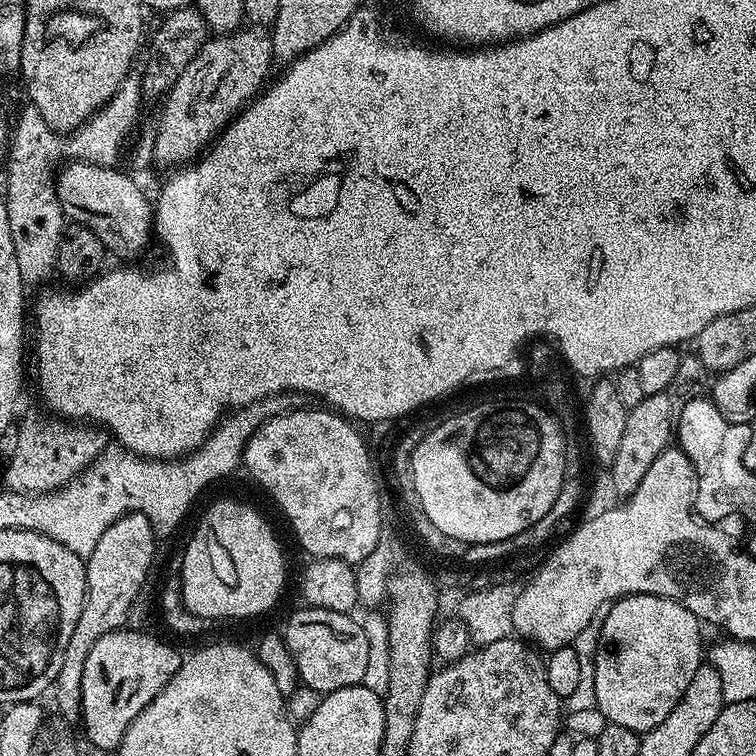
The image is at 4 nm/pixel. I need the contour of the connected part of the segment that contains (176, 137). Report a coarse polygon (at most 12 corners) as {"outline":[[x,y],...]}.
{"outline":[[263,31],[210,38],[166,93],[154,160],[199,157],[265,87]]}

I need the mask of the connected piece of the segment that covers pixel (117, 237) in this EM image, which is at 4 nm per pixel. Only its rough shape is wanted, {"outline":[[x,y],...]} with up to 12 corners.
{"outline":[[68,162],[65,213],[109,253],[136,256],[154,208],[119,167]]}

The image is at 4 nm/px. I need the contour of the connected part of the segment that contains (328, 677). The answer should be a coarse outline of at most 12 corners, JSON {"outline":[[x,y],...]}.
{"outline":[[300,606],[282,628],[301,684],[363,681],[368,643],[347,612]]}

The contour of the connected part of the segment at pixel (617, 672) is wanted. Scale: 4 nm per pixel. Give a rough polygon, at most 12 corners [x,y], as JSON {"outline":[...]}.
{"outline":[[642,594],[608,608],[596,708],[641,734],[684,699],[701,621]]}

